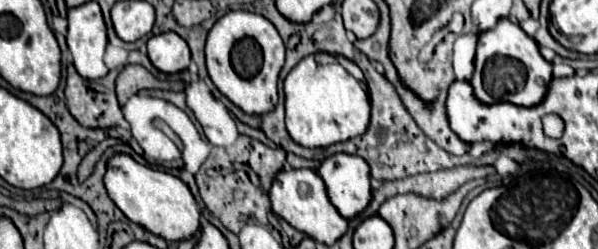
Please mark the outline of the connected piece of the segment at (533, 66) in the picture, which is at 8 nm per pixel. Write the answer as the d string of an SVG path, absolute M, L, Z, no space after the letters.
M507 17L499 19L493 29L479 35L475 75L471 79L471 85L475 87L475 95L479 101L485 103L485 93L489 93L495 101L509 101L521 107L533 107L543 101L549 85L549 75L553 77L551 63L547 63L541 57L537 43L517 23L509 21Z

